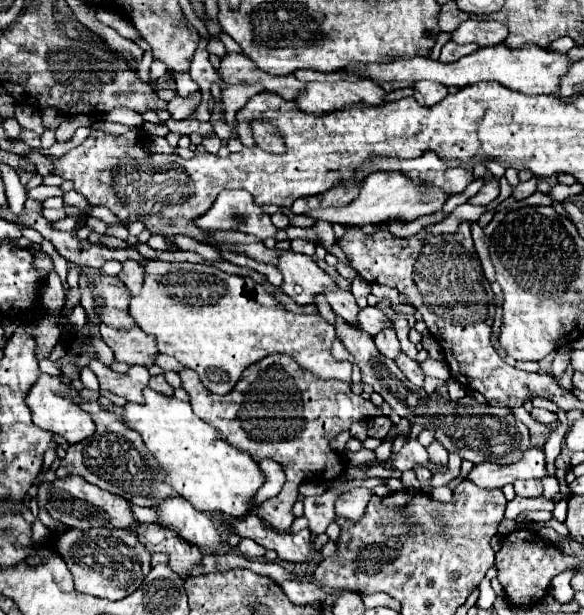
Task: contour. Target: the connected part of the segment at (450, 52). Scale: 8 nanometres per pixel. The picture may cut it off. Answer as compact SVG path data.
M448 41L444 47L442 47L442 53L440 53L440 61L444 63L452 63L452 61L458 61L460 57L464 55L470 55L478 49L478 45L474 43L468 43L468 45L458 45L454 41Z

